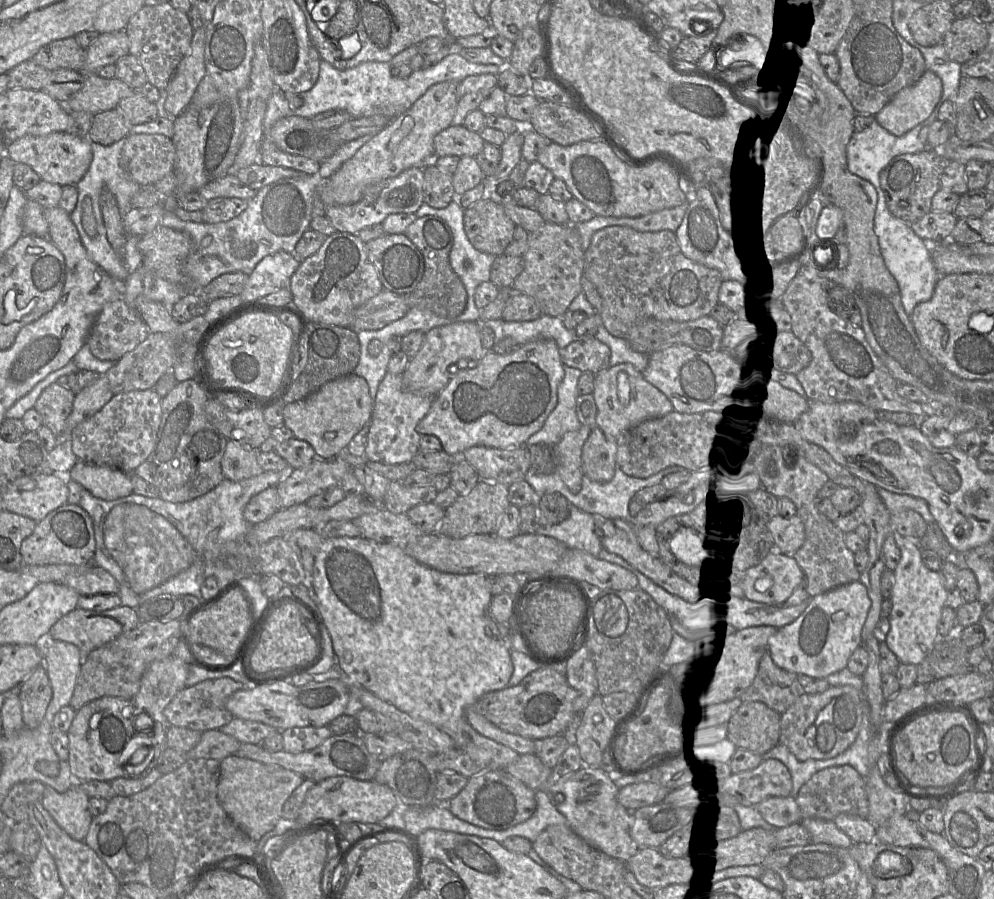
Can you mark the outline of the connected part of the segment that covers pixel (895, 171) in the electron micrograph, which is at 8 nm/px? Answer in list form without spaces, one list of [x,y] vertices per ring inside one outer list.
[[[930,148],[894,157],[880,172],[880,184],[893,216],[912,224],[932,211],[932,198],[942,188],[941,175],[949,161]]]

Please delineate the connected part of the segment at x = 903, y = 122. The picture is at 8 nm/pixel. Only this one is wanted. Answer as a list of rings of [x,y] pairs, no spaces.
[[[926,70],[916,83],[899,91],[875,119],[891,134],[902,136],[931,115],[942,91],[941,78]]]

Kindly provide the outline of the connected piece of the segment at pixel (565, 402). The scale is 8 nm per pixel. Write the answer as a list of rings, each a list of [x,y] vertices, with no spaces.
[[[565,366],[565,375],[558,386],[558,403],[547,417],[543,427],[533,434],[526,445],[557,444],[567,432],[577,431],[582,424],[576,414],[576,400],[579,396],[577,384],[583,372]]]

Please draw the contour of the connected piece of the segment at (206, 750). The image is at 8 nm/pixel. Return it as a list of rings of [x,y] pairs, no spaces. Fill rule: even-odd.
[[[220,729],[207,730],[201,733],[197,745],[186,753],[188,759],[214,759],[223,760],[233,755],[241,743],[234,737],[220,731]]]

